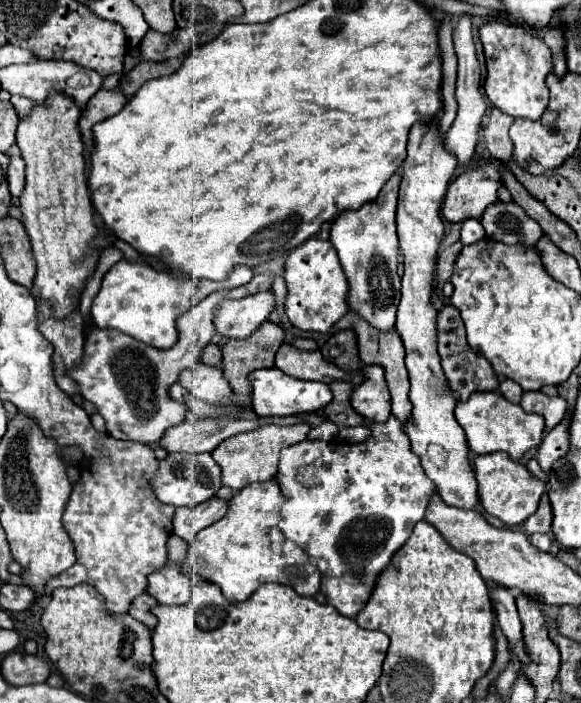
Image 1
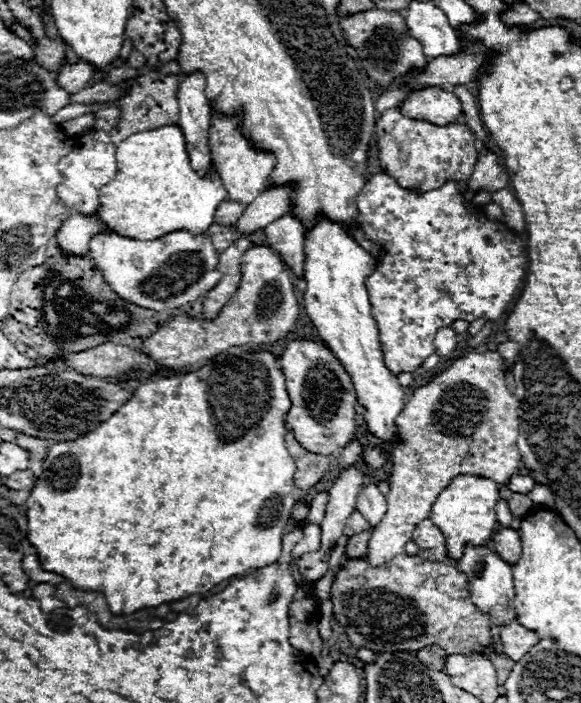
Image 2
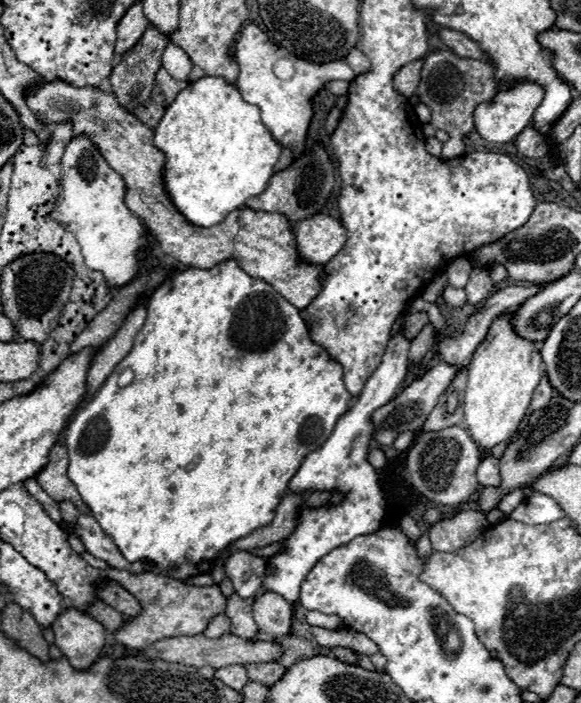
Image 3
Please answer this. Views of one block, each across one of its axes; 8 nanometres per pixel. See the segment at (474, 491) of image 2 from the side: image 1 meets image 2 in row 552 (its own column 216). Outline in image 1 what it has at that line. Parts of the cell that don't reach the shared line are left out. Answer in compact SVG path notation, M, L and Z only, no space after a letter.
M300 422L294 426L276 426L276 424L264 424L256 430L250 432L242 432L236 436L226 438L214 452L212 458L216 460L216 464L222 468L222 484L230 486L234 492L246 488L252 482L262 482L262 480L270 480L276 476L278 470L278 456L280 450L292 444L302 442L310 432L310 424Z

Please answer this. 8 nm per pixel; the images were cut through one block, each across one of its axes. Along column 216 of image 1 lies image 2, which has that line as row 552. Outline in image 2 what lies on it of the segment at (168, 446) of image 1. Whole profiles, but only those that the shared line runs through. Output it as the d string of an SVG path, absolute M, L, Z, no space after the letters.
M430 518L424 520L420 526L416 526L412 540L418 544L422 558L428 558L428 560L444 560L446 558L444 536Z

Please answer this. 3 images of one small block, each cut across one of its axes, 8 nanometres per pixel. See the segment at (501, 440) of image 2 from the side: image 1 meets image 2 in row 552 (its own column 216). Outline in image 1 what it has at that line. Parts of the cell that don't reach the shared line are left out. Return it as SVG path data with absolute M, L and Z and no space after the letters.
M198 362L198 366L192 366L190 370L182 372L180 384L186 390L190 390L192 396L196 396L204 402L210 402L210 404L218 404L232 394L230 384L226 382L222 370L216 366L206 366L202 362Z

